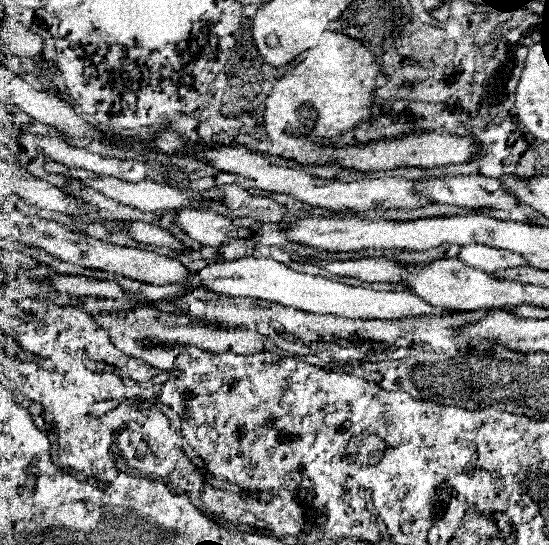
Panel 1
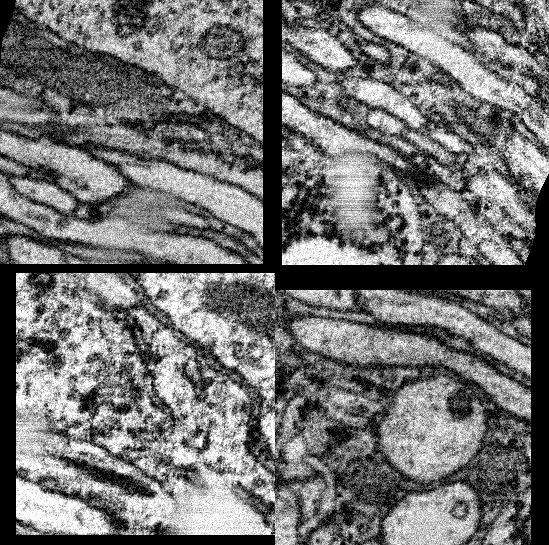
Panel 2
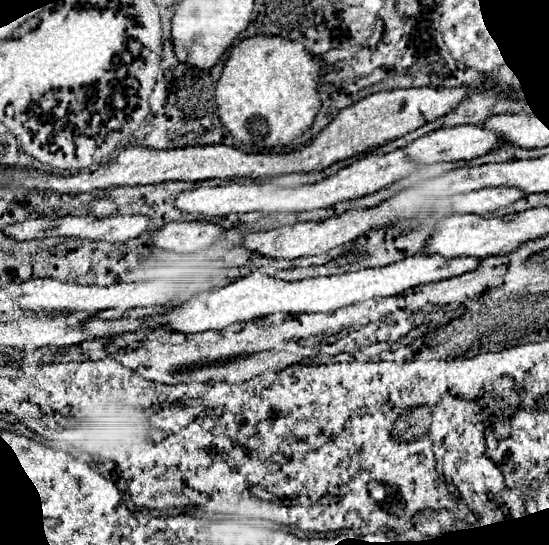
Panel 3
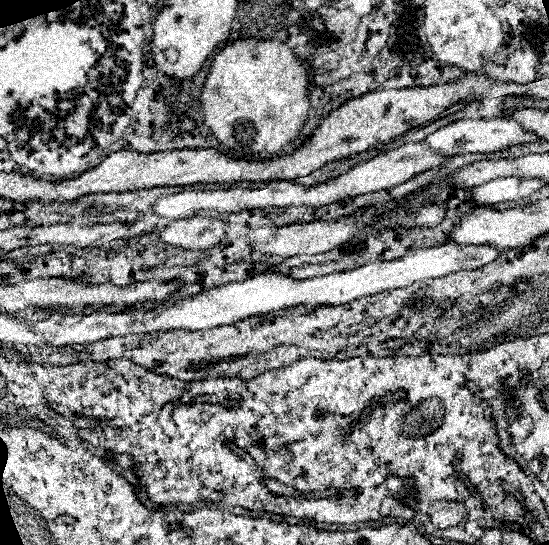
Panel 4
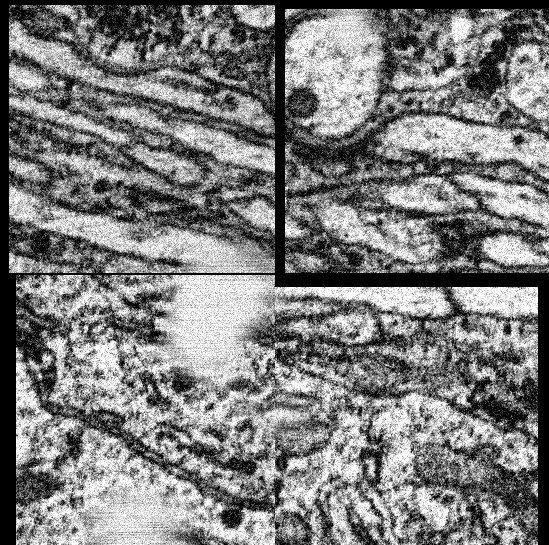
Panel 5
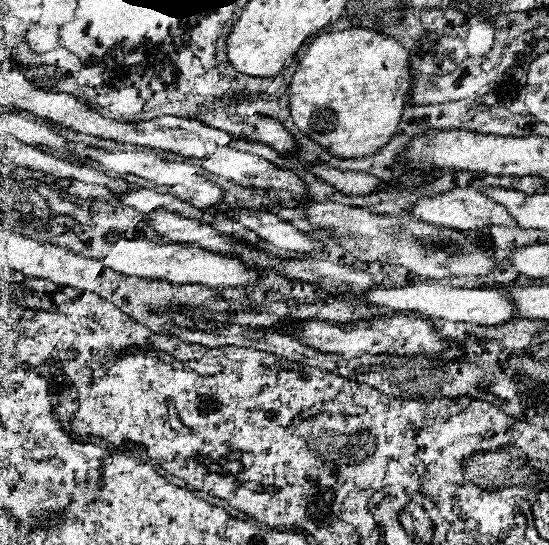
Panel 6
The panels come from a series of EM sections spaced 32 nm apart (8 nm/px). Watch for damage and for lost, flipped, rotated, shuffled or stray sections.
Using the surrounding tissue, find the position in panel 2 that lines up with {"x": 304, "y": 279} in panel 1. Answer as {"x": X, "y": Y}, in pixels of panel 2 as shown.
{"x": 237, "y": 221}

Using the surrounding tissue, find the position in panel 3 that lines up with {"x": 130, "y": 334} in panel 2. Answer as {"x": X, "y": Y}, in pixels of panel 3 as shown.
{"x": 272, "y": 492}

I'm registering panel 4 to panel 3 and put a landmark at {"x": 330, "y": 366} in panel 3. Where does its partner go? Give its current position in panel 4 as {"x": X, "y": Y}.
{"x": 345, "y": 360}

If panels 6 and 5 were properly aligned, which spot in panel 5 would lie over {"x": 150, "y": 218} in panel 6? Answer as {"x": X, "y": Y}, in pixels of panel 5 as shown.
{"x": 126, "y": 192}

